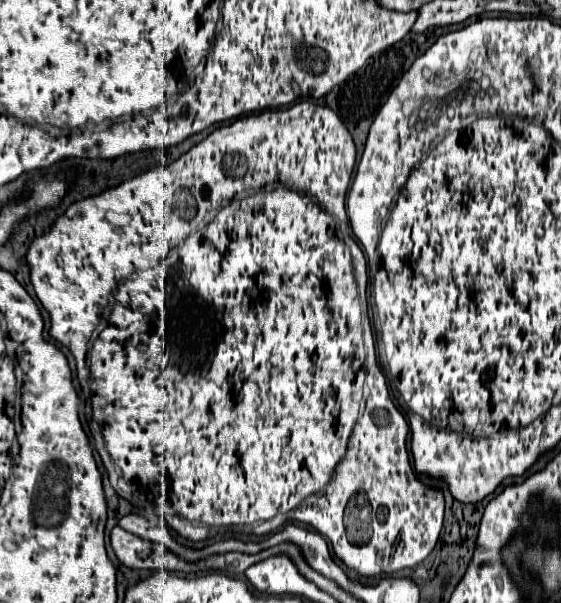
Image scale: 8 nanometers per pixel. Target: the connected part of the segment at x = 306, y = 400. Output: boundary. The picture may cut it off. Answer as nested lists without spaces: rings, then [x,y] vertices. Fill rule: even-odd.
[[[299,101],[289,109],[253,113],[237,119],[231,125],[215,129],[209,137],[167,167],[149,169],[117,187],[103,189],[99,195],[71,203],[43,235],[31,241],[27,265],[31,271],[31,285],[51,315],[49,333],[73,353],[77,363],[77,379],[83,389],[87,389],[87,375],[91,371],[93,417],[99,417],[101,411],[101,435],[107,445],[107,449],[97,447],[103,455],[103,461],[111,465],[107,459],[109,451],[115,467],[129,485],[153,485],[159,479],[159,509],[175,533],[193,543],[223,537],[227,531],[245,531],[247,535],[261,537],[269,535],[263,533],[263,523],[285,515],[289,523],[307,525],[323,535],[331,543],[335,557],[347,569],[361,577],[377,577],[415,567],[429,557],[443,529],[445,497],[441,489],[423,483],[413,471],[407,451],[409,424],[391,401],[387,381],[377,363],[375,334],[368,315],[366,295],[367,260],[359,243],[351,235],[349,217],[345,217],[345,197],[351,185],[355,161],[357,147],[353,135],[339,115],[327,105]],[[87,267],[105,267],[105,277],[95,279],[95,273],[91,273]],[[113,287],[117,287],[115,303],[103,333],[99,333],[99,337],[93,341],[89,351],[91,365],[87,369],[87,341],[99,323]]]

